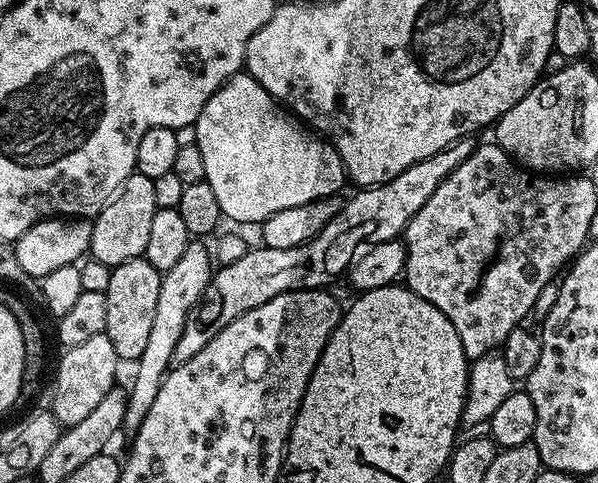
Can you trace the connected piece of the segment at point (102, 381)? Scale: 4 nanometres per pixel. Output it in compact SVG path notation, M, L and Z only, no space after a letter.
M106 333L92 337L82 345L66 348L62 354L49 409L59 424L69 428L83 420L101 402L101 397L105 397L105 393L116 386L115 374L119 371L121 360L113 349L113 341L109 341Z

